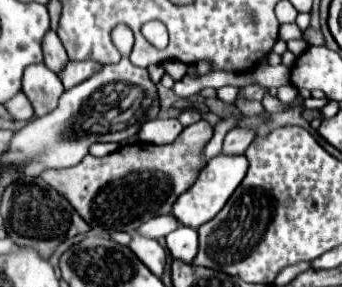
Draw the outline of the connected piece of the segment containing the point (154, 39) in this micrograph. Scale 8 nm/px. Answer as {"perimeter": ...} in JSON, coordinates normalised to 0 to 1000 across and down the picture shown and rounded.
{"perimeter":[[[444,70],[444,77],[427,77],[421,98],[415,98],[415,118],[427,125],[427,139],[456,160],[456,167],[480,167],[491,153],[491,105],[474,77],[462,70]]]}

